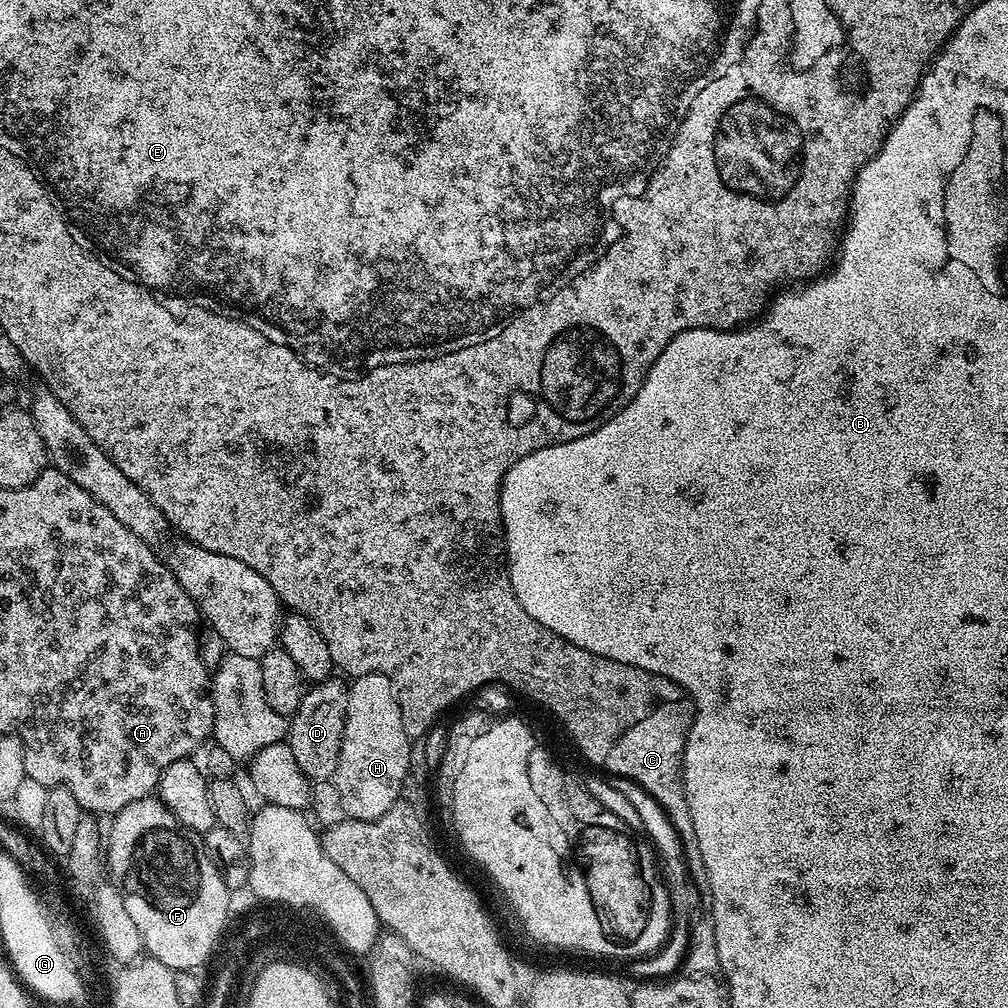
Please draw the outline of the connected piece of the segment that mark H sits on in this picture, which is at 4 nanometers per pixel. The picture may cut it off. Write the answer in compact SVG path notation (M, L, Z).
M377 672L357 676L351 683L347 685L348 705L346 706L345 728L341 736L340 756L337 758L334 782L338 786L338 794L342 794L342 806L346 806L351 819L373 820L401 799L400 790L406 784L400 779L403 733L400 728L399 713L396 712L400 699L396 696L392 683Z

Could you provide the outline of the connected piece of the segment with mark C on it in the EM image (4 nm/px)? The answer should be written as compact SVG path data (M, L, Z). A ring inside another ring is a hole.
M682 698L678 702L659 704L654 711L646 714L646 718L642 718L642 722L634 722L630 730L617 738L603 767L610 770L612 776L630 778L642 786L642 790L650 793L658 806L662 806L680 843L684 845L684 861L688 864L688 873L693 882L704 890L708 886L708 875L702 862L702 850L698 846L698 834L694 834L694 818L690 818L684 789L684 751L693 719L694 705L691 699Z

